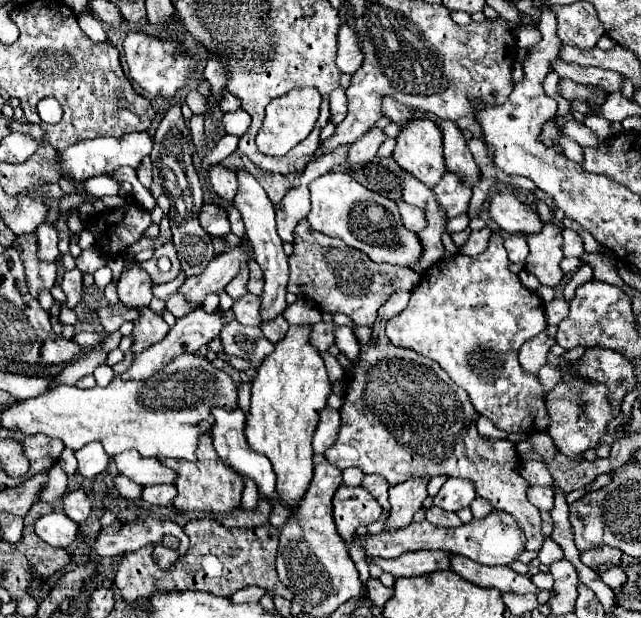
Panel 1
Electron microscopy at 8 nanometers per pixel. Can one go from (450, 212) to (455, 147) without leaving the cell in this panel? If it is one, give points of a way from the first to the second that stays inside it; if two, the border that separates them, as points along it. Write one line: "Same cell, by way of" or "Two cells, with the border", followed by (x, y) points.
Two cells, with the border (448, 171), (451, 171), (453, 174), (455, 174), (456, 179), (460, 179), (460, 181), (463, 181), (463, 184), (465, 186), (468, 186), (472, 189)

